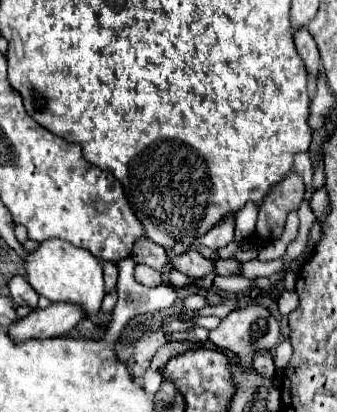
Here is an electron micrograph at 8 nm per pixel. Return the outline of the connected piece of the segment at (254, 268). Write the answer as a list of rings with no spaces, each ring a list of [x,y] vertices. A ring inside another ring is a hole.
[[[253,259],[253,261],[241,263],[241,265],[243,265],[243,269],[241,269],[239,277],[245,277],[245,279],[275,277],[283,269],[283,259],[277,259],[277,261],[271,261],[271,263],[261,263],[259,259]]]

